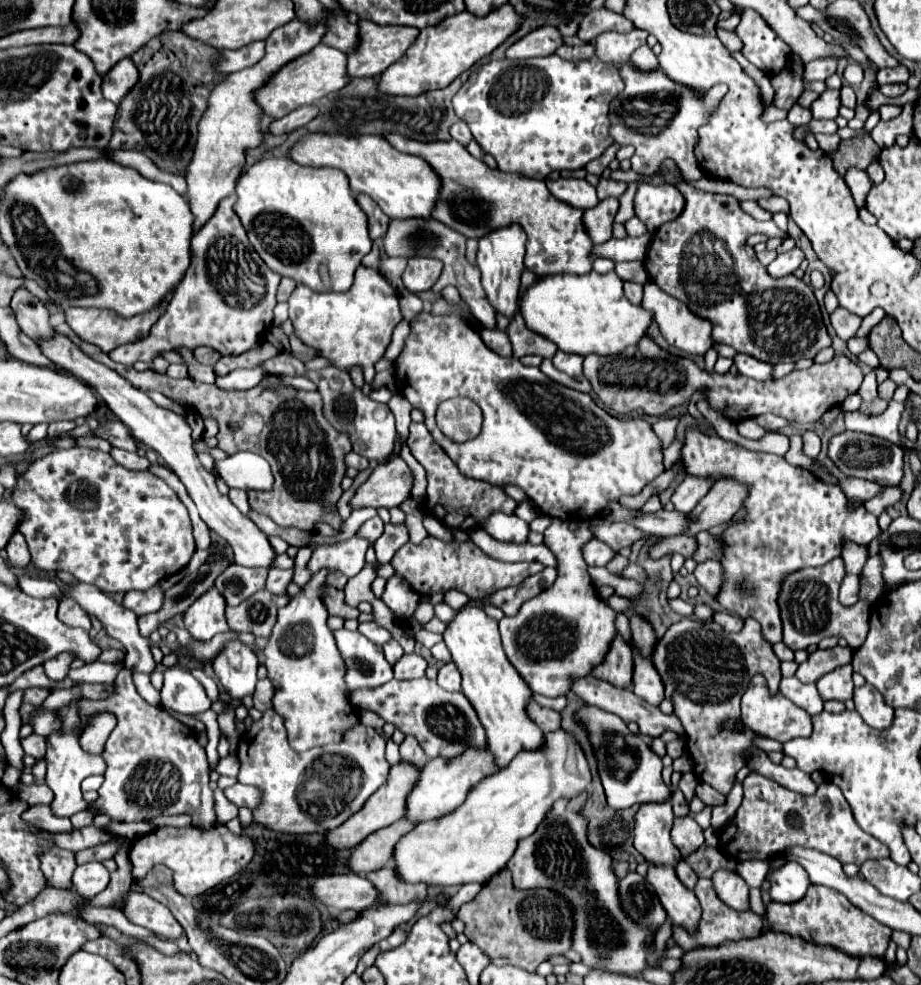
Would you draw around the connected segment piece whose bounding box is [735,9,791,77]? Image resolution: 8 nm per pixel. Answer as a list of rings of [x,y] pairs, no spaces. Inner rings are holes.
[[[741,11],[741,23],[737,25],[735,33],[743,41],[741,53],[767,77],[781,73],[789,65],[791,47],[779,39],[769,25],[765,25],[757,11]]]

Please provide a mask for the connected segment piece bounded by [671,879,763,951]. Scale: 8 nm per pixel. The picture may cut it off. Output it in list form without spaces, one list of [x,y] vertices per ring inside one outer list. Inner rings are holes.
[[[699,879],[697,885],[693,887],[693,893],[697,895],[697,899],[701,903],[701,909],[703,909],[697,931],[691,933],[691,931],[687,931],[683,927],[673,925],[673,935],[671,935],[675,939],[675,945],[679,945],[683,951],[695,949],[697,945],[721,945],[723,941],[739,941],[739,939],[755,937],[757,933],[761,933],[763,919],[753,911],[733,911],[727,905],[721,905],[721,901],[717,901],[717,895],[713,893],[711,879]]]

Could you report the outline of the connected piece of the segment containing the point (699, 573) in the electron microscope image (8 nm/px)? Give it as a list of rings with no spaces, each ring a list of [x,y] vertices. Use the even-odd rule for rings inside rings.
[[[707,559],[695,567],[695,579],[697,583],[711,595],[717,593],[717,587],[721,587],[721,563],[717,559]]]

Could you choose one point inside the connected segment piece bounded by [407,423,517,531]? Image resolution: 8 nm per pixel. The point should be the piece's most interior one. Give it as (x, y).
(457, 501)

